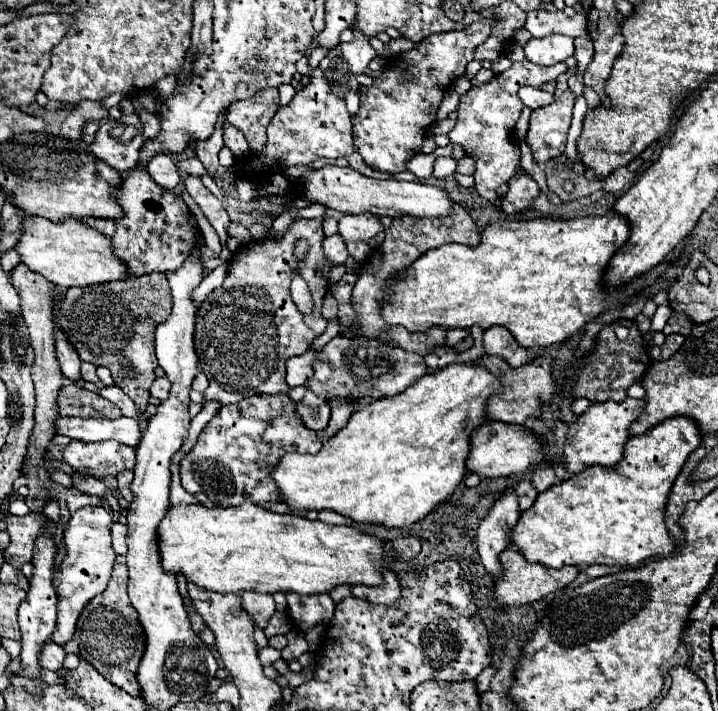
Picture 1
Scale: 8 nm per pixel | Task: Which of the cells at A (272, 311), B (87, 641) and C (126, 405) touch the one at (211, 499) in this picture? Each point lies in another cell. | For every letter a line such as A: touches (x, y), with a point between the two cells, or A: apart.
A: touches (254, 395)
B: apart
C: apart

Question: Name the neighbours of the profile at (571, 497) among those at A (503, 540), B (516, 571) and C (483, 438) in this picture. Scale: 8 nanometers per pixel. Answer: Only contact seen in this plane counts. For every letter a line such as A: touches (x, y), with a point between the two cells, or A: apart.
A: touches (512, 528)
B: touches (542, 563)
C: apart

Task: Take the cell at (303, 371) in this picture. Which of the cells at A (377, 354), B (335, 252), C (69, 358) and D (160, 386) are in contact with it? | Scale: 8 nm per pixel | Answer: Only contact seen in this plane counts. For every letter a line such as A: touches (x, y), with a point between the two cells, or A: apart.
A: touches (313, 369)
B: apart
C: apart
D: apart

